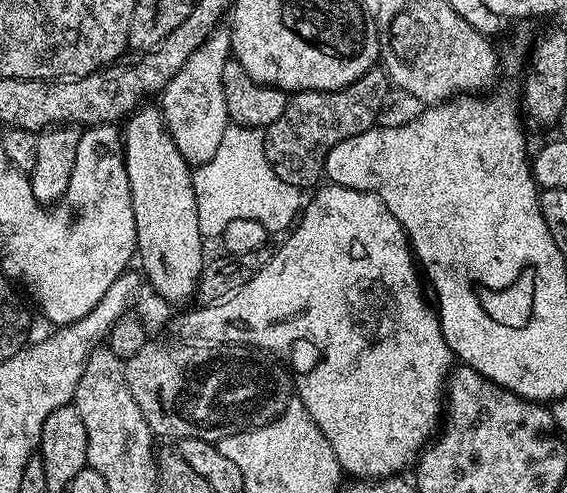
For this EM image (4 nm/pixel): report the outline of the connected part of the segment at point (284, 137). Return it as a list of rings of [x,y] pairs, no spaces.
[[[373,67],[365,75],[340,89],[305,89],[292,92],[285,103],[285,111],[281,111],[277,118],[277,123],[268,125],[263,134],[265,155],[277,179],[285,179],[285,183],[300,191],[318,186],[327,168],[329,151],[333,151],[337,143],[353,139],[353,135],[361,135],[376,128],[378,121],[375,120],[387,101],[387,92],[392,92],[392,89],[386,69]]]

